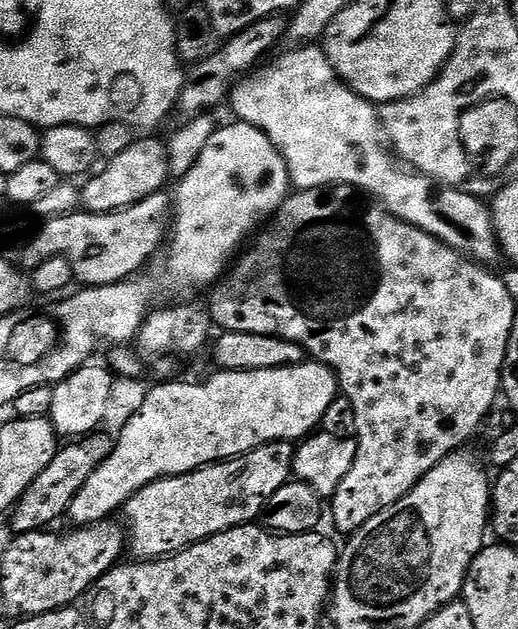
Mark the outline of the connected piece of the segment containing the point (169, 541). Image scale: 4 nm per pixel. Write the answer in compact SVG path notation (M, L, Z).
M275 440L272 444L264 444L247 452L244 456L236 456L232 460L222 460L219 464L208 464L205 468L196 468L181 476L166 476L156 480L150 486L138 490L125 502L122 509L122 520L126 525L126 548L133 552L136 560L159 560L162 556L171 556L197 544L199 540L210 538L219 532L236 528L240 524L251 524L261 519L266 502L284 484L293 479L291 443Z

